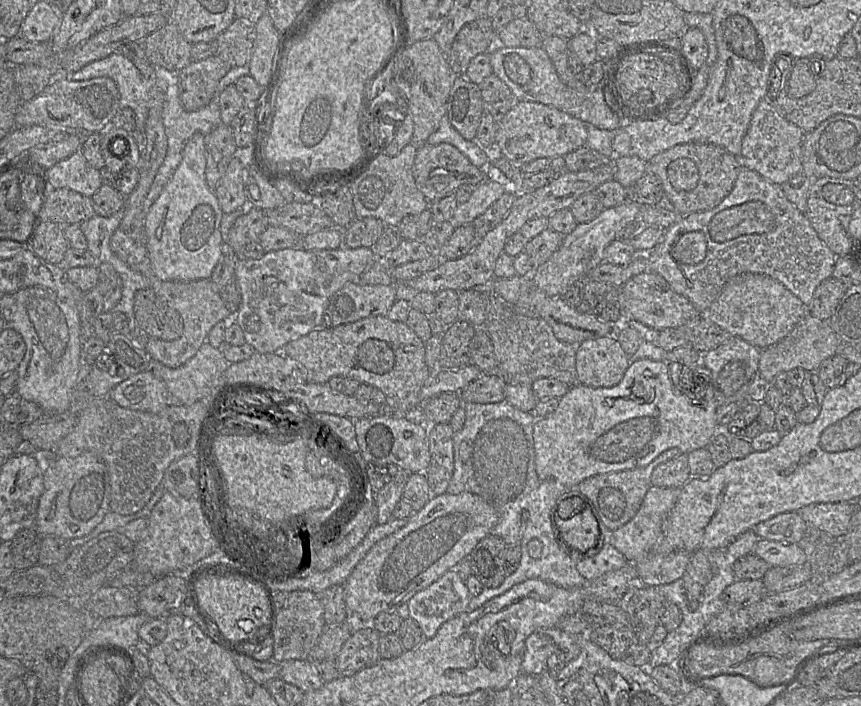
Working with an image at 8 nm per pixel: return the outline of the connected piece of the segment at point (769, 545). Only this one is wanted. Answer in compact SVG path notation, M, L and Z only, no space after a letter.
M761 539L752 551L770 567L784 567L790 565L804 565L807 557L798 544Z

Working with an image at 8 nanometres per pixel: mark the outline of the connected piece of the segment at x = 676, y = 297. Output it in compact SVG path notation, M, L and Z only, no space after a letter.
M652 271L641 273L624 283L619 291L619 302L629 319L641 322L658 331L681 328L701 314L690 300L673 291L662 276Z

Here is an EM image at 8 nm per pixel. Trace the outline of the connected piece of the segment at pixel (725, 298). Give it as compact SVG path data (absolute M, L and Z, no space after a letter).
M743 273L727 281L705 316L734 337L764 350L786 337L807 314L803 302L777 280L764 274Z

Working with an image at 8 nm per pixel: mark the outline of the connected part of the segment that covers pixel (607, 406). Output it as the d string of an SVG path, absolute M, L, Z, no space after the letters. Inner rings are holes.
M643 359L632 361L628 367L623 379L620 383L613 387L604 388L592 388L582 384L575 384L570 387L569 391L560 398L557 409L545 418L537 418L534 424L533 440L535 449L535 468L540 480L555 480L567 489L575 488L581 481L593 477L598 474L605 474L616 471L630 470L644 468L654 461L663 452L678 448L683 454L688 454L691 451L706 448L712 437L719 431L719 427L716 421L716 410L718 403L715 399L715 391L711 384L707 386L708 390L708 405L704 400L704 380L700 379L698 375L697 364L691 364L689 368L686 366L681 367L680 364L669 364L666 361L654 361L650 359ZM694 373L698 375L699 385L697 388L691 386L689 382L689 374Z

